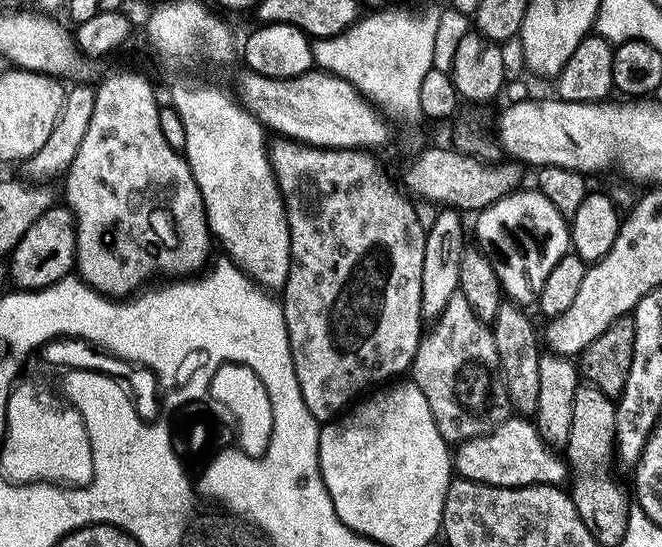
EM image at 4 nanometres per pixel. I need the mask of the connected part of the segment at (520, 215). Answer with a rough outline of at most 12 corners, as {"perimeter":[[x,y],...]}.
{"perimeter":[[539,190],[478,213],[475,243],[511,303],[532,306],[570,252]]}

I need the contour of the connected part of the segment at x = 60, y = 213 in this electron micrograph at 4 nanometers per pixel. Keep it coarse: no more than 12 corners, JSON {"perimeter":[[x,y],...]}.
{"perimeter":[[45,210],[13,246],[8,272],[25,292],[76,263],[76,219]]}

